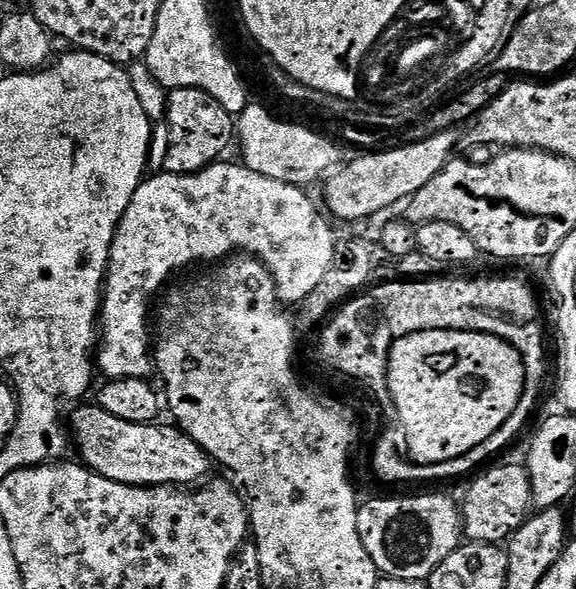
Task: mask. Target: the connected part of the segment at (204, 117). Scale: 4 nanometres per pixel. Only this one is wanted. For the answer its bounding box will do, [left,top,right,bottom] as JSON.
[167,88,237,174]

